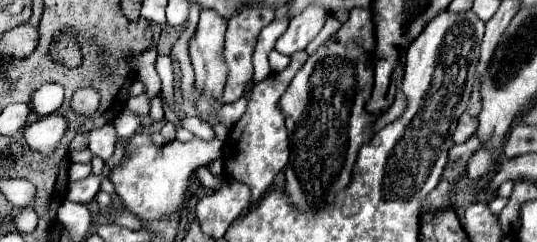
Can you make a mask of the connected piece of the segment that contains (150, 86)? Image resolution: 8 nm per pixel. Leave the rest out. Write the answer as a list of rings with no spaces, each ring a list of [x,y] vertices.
[[[146,49],[138,55],[134,55],[130,61],[130,69],[134,71],[134,75],[146,85],[146,95],[152,99],[160,93],[160,77],[154,69],[154,63],[156,63],[156,58],[158,56],[157,51],[154,49]]]

